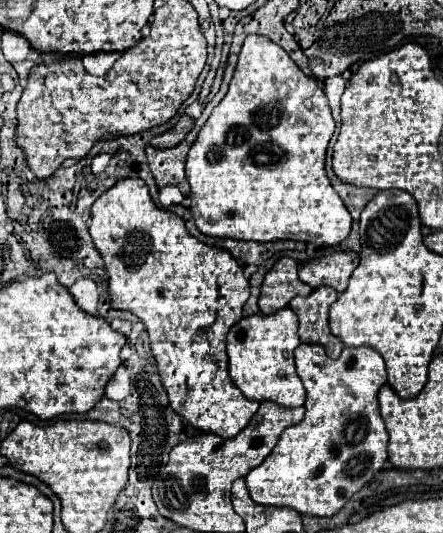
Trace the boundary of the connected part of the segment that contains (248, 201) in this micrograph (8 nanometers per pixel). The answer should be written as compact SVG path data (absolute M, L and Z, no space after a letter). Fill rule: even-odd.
M249 35L223 101L213 109L187 157L191 213L201 233L243 241L299 239L337 245L351 231L351 215L325 175L325 153L335 121L317 79L305 75L293 59L267 37Z

